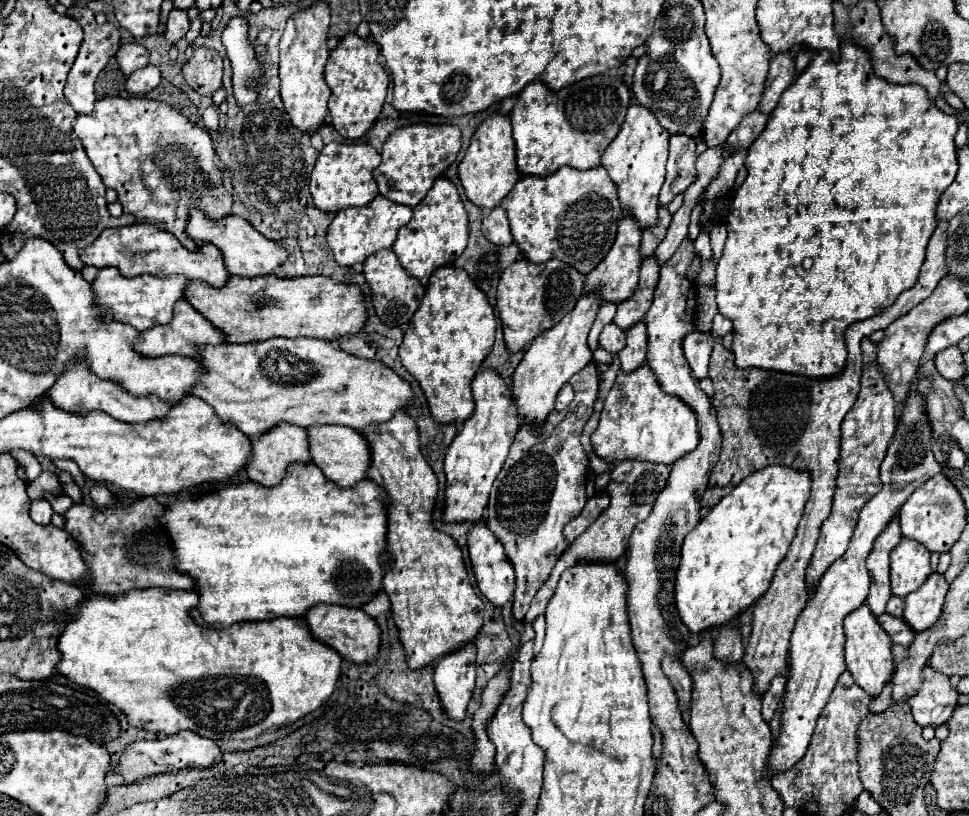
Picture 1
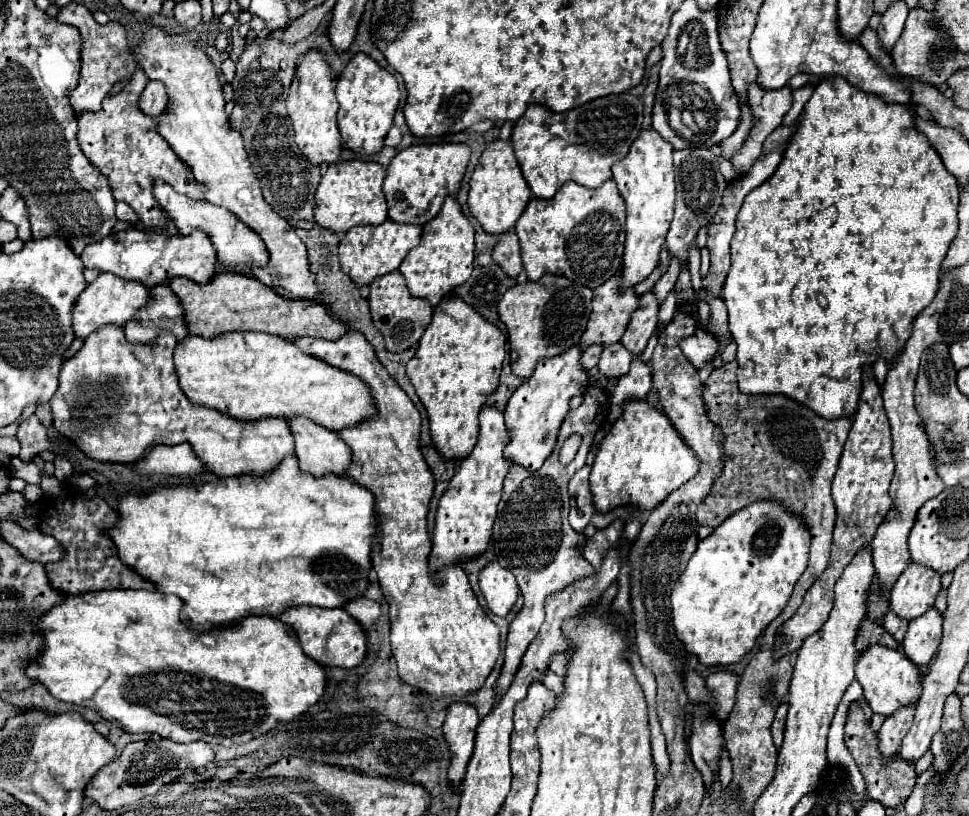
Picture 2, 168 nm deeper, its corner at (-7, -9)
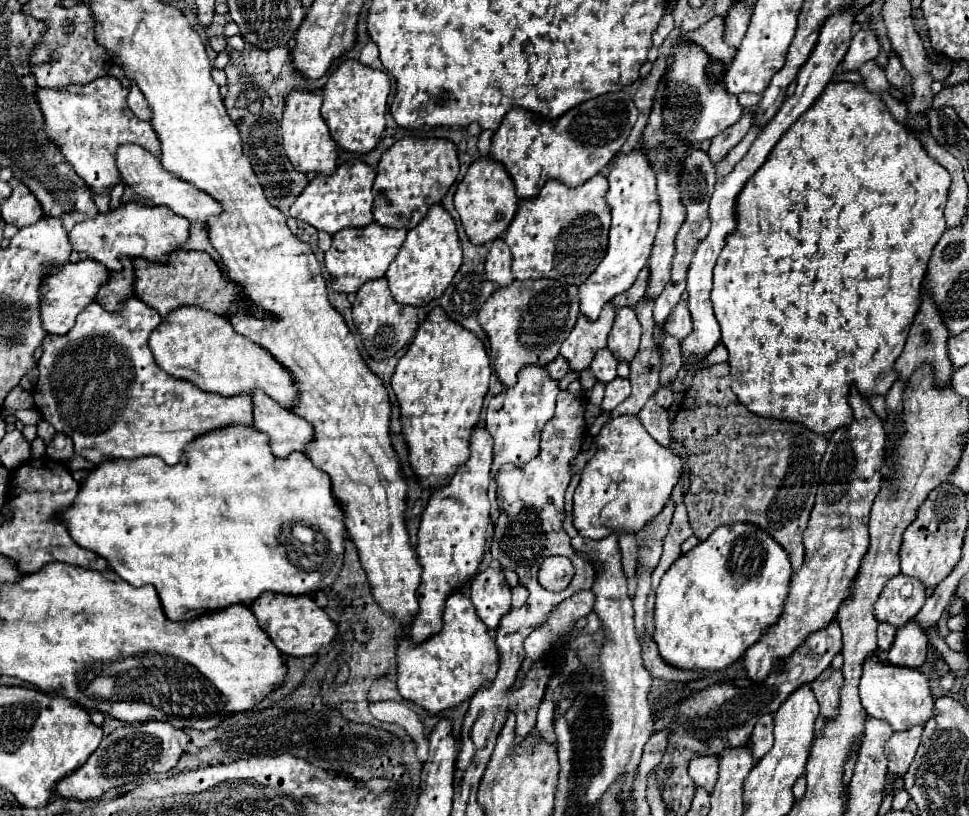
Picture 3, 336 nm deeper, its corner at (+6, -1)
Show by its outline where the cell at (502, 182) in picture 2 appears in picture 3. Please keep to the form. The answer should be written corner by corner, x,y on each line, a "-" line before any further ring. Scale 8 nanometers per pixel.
490,155
476,159
468,167
464,179
458,183
458,189
456,189
456,195
454,195
454,207
460,215
460,221
462,221
466,235
472,243
482,245
486,241
502,237
504,231
508,229
514,213
516,213
516,207
518,207
514,183
508,177
502,163
498,163

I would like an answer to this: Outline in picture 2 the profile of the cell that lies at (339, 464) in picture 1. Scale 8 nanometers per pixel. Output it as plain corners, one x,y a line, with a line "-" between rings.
301,415
289,417
287,423
295,439
299,467
305,473
345,475
345,469
351,463
351,451
335,431
327,431
325,427
319,427

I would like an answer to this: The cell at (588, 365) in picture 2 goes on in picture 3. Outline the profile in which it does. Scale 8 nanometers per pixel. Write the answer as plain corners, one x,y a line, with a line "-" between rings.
558,355
558,359
554,359
554,363
548,365
548,373
556,381
560,381
568,373
568,369
570,369
570,363
566,363
566,359
562,359
562,355

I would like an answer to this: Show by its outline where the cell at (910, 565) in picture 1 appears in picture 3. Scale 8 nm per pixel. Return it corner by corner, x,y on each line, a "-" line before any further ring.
898,573
888,579
878,601
874,603
874,615
878,621
888,621
892,625
904,625
914,619
926,601
926,587
918,579

